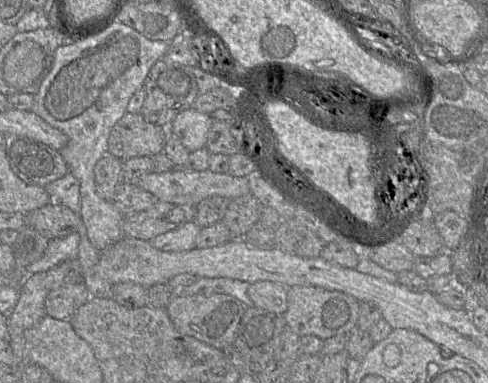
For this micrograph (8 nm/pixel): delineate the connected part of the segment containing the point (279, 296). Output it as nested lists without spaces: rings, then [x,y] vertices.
[[[259,281],[250,284],[248,296],[254,306],[284,314],[287,310],[288,288],[272,281]]]

